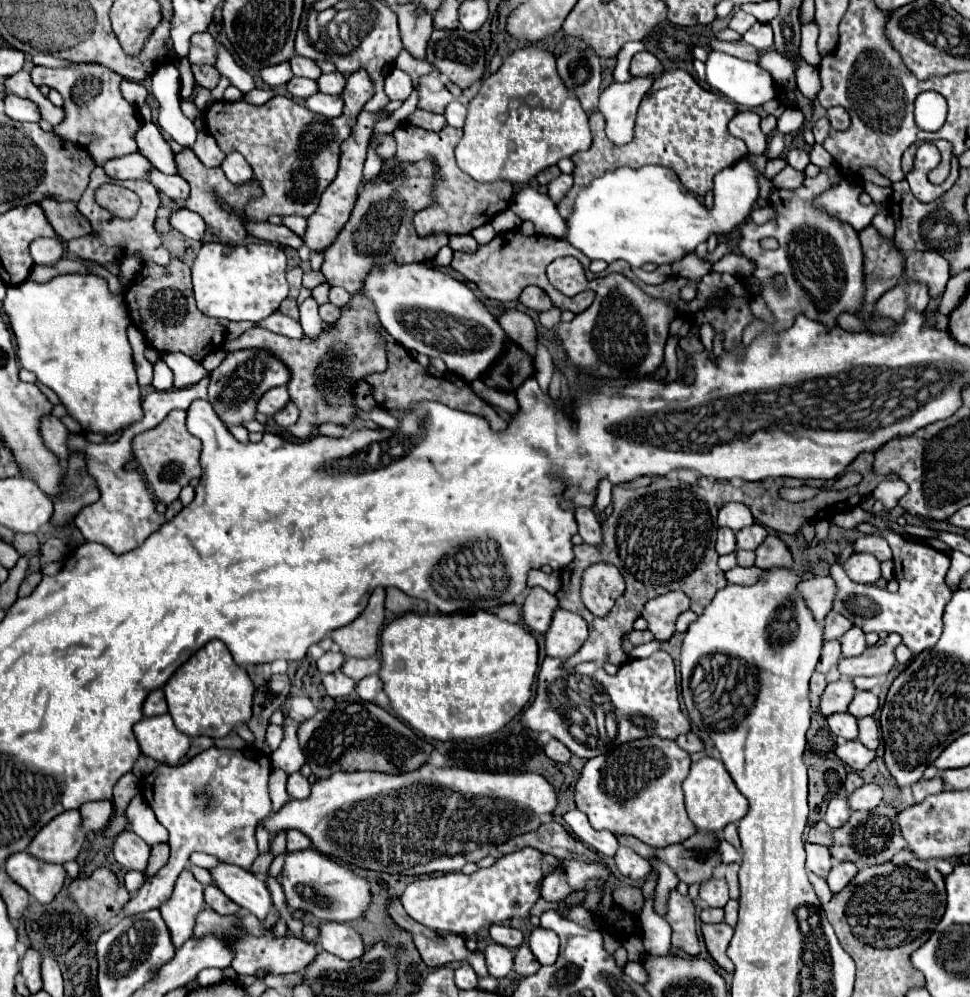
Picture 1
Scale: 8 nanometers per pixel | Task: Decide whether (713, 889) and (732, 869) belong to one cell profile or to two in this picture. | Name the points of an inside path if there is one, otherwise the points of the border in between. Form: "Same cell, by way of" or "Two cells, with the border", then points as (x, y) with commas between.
Two cells, with the border (723, 877), (726, 879), (726, 882), (728, 883), (729, 897), (731, 899)

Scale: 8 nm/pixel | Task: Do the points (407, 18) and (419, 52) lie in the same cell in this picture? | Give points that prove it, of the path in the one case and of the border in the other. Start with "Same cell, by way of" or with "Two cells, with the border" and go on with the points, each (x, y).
Same cell, by way of (415, 48)

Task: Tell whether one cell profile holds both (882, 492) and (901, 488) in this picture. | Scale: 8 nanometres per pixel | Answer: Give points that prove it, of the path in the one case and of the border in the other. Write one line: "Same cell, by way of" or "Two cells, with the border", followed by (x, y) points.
Same cell, by way of (891, 490)

